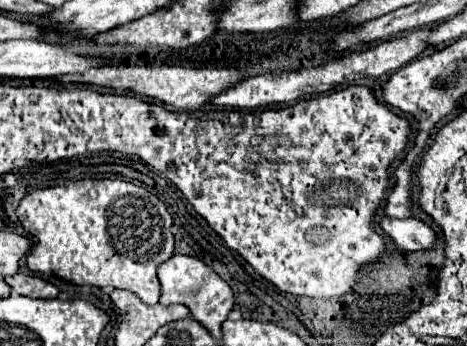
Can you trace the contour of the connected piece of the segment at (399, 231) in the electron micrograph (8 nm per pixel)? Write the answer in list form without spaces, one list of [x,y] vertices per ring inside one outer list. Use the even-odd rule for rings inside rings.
[[[384,217],[380,225],[404,251],[432,249],[436,243],[436,231],[416,217],[410,217],[410,219]]]

